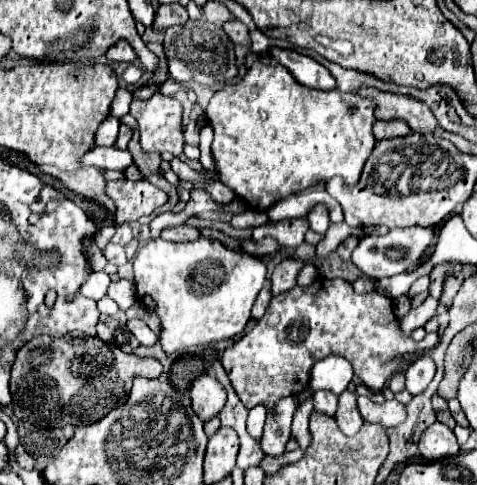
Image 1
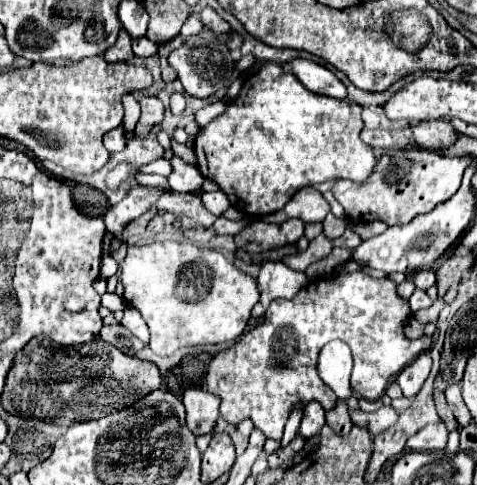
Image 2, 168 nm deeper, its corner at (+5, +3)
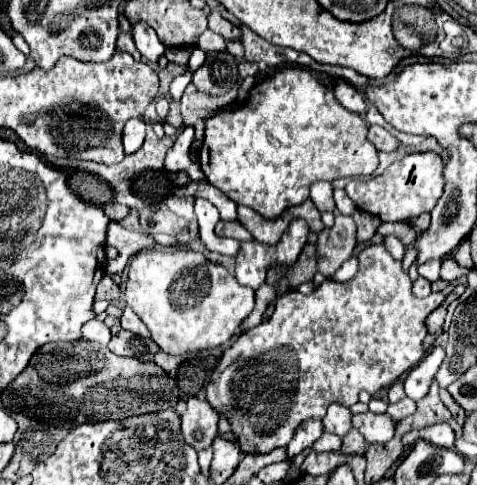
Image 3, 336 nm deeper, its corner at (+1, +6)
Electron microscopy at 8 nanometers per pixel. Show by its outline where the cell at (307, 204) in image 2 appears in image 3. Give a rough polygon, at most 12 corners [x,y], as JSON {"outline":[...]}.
{"outline":[[315,182],[311,200],[319,212],[333,212],[331,182]]}

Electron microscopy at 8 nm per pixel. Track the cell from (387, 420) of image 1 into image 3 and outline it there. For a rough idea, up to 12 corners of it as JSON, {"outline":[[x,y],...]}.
{"outline":[[355,414],[353,426],[369,444],[395,434],[389,414]]}

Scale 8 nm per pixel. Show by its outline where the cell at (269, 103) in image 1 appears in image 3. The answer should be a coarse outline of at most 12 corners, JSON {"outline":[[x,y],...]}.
{"outline":[[305,68],[205,122],[209,184],[265,218],[371,176],[361,114]]}

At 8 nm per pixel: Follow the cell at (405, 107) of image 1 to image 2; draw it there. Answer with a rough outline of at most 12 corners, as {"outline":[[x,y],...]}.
{"outline":[[447,119],[411,127],[421,147],[447,149],[459,133]]}

